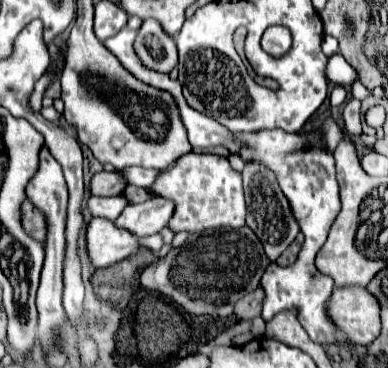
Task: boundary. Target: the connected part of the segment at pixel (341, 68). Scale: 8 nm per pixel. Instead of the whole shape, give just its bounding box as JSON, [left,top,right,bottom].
[326,55,360,87]

